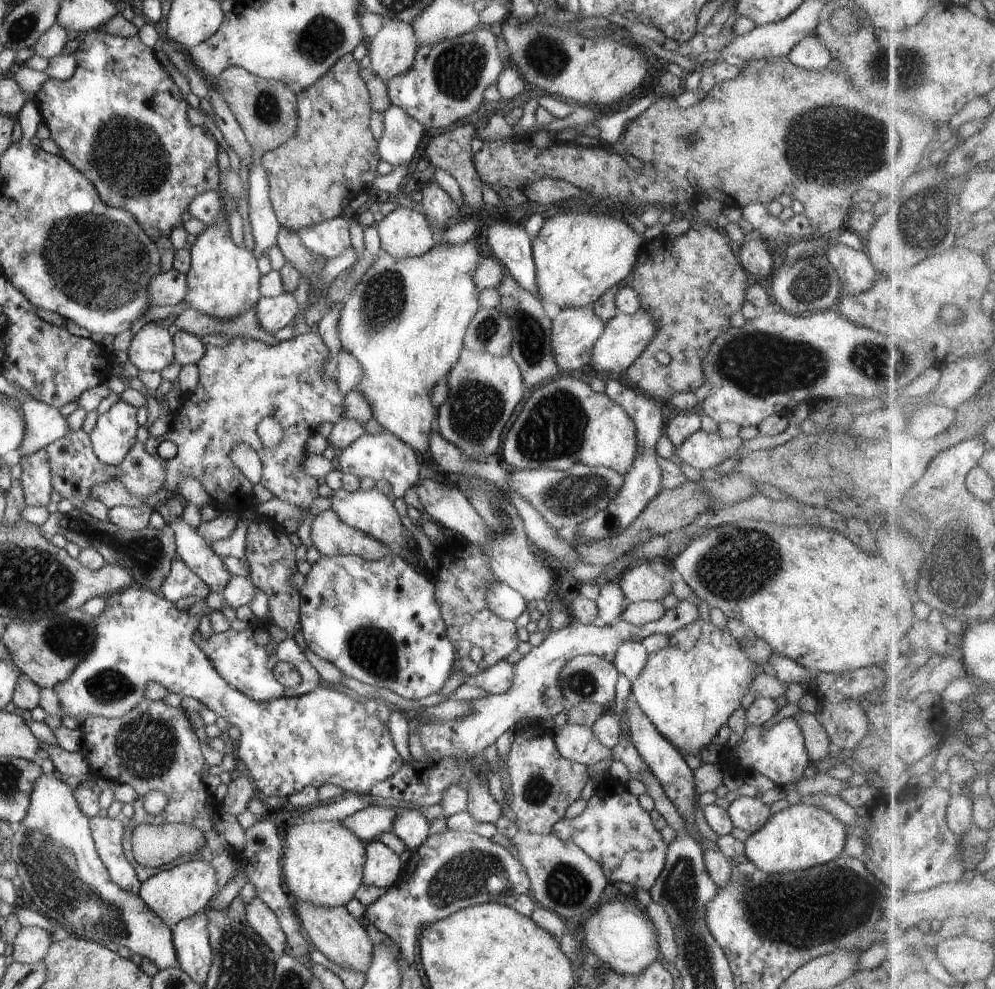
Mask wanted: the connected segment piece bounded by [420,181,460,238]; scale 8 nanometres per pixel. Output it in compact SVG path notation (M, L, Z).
M428 181L422 183L420 194L422 194L422 202L420 202L422 204L422 214L426 216L430 226L432 226L432 231L439 238L440 233L436 231L442 230L446 226L446 222L460 209L438 182Z

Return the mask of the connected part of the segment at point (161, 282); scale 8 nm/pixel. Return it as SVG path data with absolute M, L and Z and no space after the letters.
M168 270L153 278L148 287L150 307L176 305L184 301L188 292L188 278L176 270Z

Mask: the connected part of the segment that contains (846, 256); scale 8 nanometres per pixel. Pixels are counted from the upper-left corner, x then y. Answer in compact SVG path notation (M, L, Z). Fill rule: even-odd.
M836 239L828 244L826 257L836 268L840 280L841 296L860 294L876 280L876 270L870 266L870 261L864 251L854 250Z

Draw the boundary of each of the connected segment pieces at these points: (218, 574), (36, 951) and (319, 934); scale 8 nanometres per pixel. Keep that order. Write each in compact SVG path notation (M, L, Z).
M178 516L168 524L174 532L177 557L179 557L211 592L219 594L230 582L232 574L224 568L223 558L215 554L209 544L190 526L184 518Z
M34 926L22 927L12 942L12 958L18 963L41 962L51 946L50 932Z
M296 902L296 916L302 922L302 928L310 942L328 960L342 968L350 968L356 972L364 972L372 962L373 943L362 920L356 920L345 907L316 906L312 902Z

